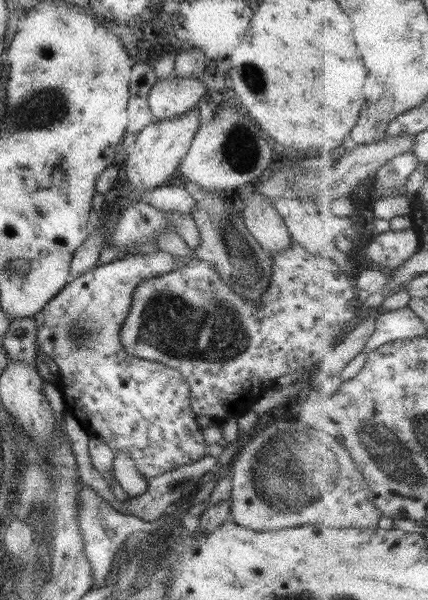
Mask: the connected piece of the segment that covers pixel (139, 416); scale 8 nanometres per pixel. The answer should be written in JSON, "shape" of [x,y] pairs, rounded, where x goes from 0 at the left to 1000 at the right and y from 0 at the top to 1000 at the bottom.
{"shape":[[[364,417],[362,420],[353,420],[353,423],[315,423],[315,427],[301,427],[301,430],[287,430],[283,433],[271,432],[264,437],[255,437],[255,440],[227,442],[222,447],[194,455],[168,470],[157,472],[143,482],[143,487],[136,487],[119,500],[114,500],[114,503],[79,527],[86,540],[84,572],[89,583],[96,583],[100,590],[110,590],[110,593],[114,593],[114,597],[133,607],[138,620],[138,642],[147,652],[159,683],[164,683],[173,695],[189,703],[208,723],[243,733],[257,743],[269,758],[280,753],[294,753],[301,757],[301,760],[315,768],[315,773],[325,782],[325,790],[343,800],[374,793],[386,787],[409,783],[411,780],[451,773],[479,758],[474,713],[460,705],[460,693],[446,680],[442,640],[437,640],[428,625],[416,617],[386,610],[381,605],[348,602],[297,590],[280,568],[283,547],[287,547],[292,528],[301,523],[301,515],[306,513],[311,500],[308,493],[320,480],[320,475],[336,467],[376,460],[395,452],[407,452],[411,448],[411,442],[409,430],[404,428],[407,425],[395,423],[395,420]]]}

